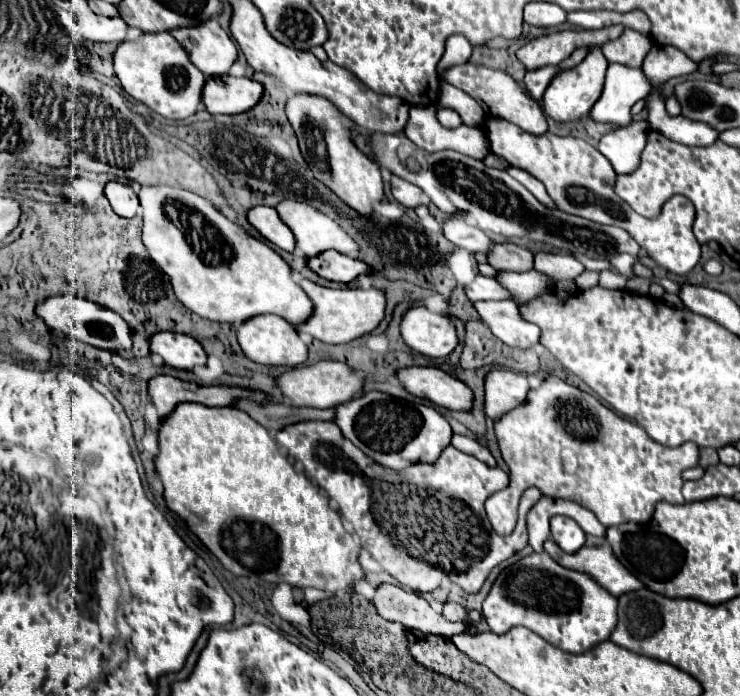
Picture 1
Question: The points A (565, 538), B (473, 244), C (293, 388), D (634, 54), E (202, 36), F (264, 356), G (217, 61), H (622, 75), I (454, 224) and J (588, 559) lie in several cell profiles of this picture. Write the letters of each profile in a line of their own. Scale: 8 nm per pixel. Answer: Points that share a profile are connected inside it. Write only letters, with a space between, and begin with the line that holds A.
A
B I
C
D
E G
F
H
J

